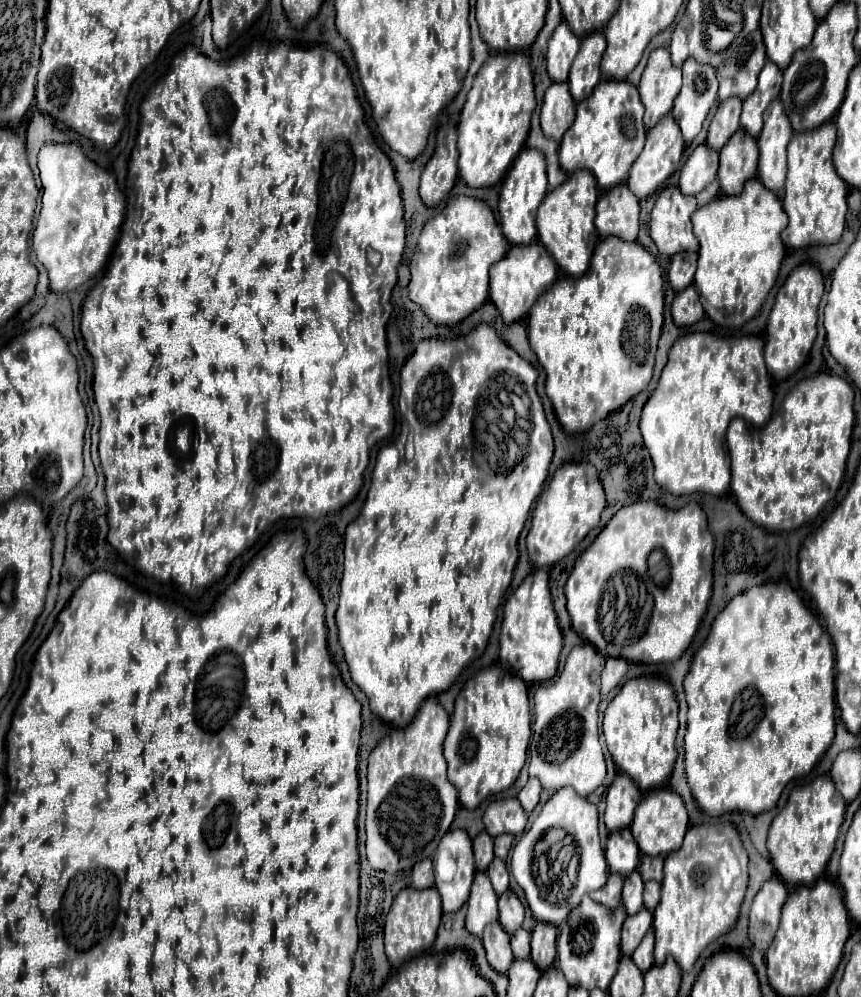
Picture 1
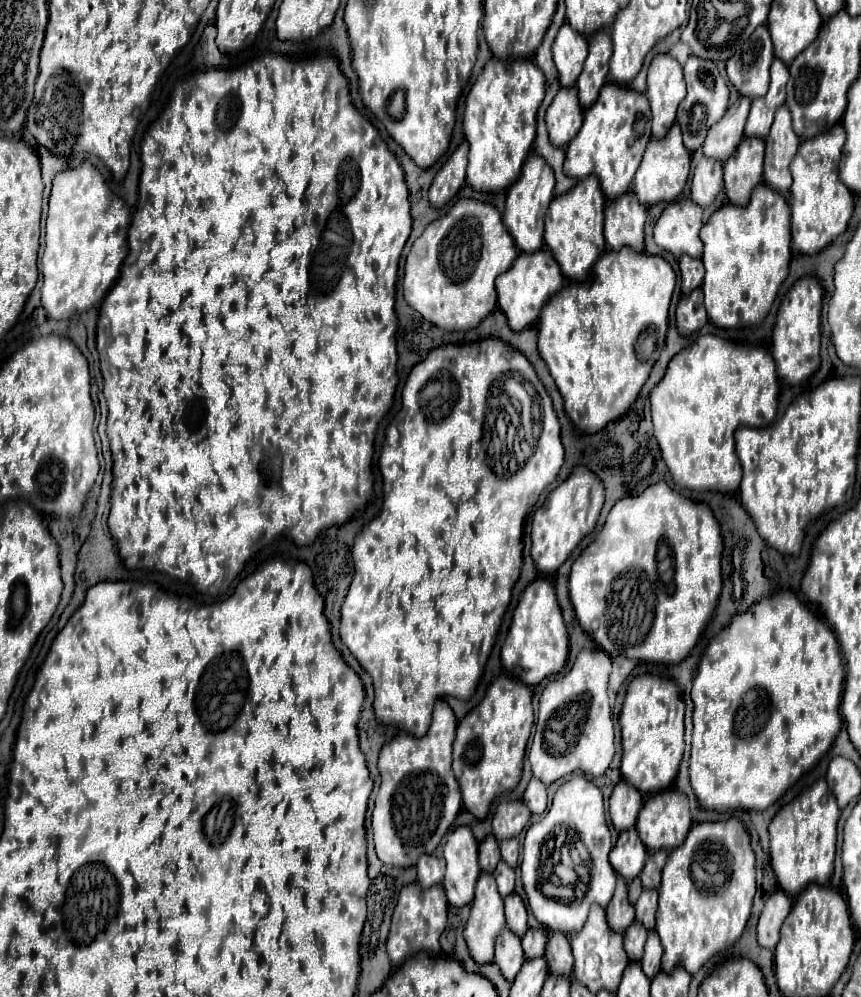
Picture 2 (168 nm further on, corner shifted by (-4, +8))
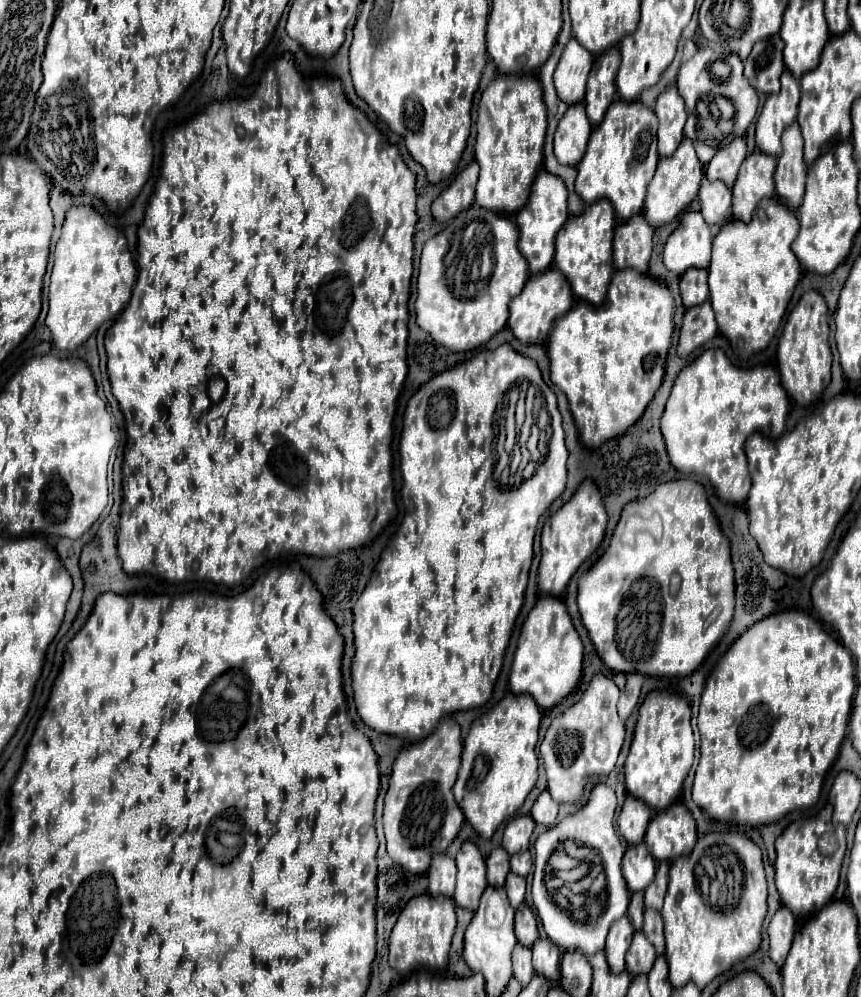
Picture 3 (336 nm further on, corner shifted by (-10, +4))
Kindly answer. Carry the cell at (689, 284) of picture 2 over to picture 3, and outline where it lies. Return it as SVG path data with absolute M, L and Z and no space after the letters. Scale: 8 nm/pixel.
M688 269L680 279L684 307L696 307L708 299L708 271L706 269Z

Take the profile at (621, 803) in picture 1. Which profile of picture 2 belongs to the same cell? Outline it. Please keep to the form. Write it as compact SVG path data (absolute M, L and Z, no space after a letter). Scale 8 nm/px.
M620 781L610 797L610 819L612 819L612 825L618 829L618 831L626 831L626 829L632 829L636 825L636 817L638 817L638 811L642 809L642 803L644 803L644 797L642 793L628 785L628 781Z

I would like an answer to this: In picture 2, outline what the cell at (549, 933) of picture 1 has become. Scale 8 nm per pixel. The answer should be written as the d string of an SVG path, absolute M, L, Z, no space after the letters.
M550 933L544 957L546 957L548 969L554 977L570 977L572 975L574 957L572 957L570 941L568 941L568 937L564 937L564 933Z

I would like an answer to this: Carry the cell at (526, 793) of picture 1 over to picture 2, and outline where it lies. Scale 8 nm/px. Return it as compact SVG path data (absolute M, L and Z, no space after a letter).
M532 779L526 793L524 793L524 799L526 807L534 813L534 815L540 815L546 811L546 805L548 805L548 799L546 799L546 787L542 781L538 779Z

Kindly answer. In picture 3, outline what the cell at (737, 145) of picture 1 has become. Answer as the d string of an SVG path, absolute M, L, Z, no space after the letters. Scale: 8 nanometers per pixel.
M754 151L744 159L732 187L732 213L736 219L750 221L754 207L762 199L774 197L774 171L776 157L762 151Z

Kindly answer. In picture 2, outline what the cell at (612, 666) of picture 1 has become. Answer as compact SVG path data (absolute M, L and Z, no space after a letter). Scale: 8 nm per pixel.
M612 657L612 677L610 677L610 689L612 691L620 691L620 687L624 685L624 681L628 679L628 675L632 673L632 669L636 667L636 661L628 659L628 657Z

